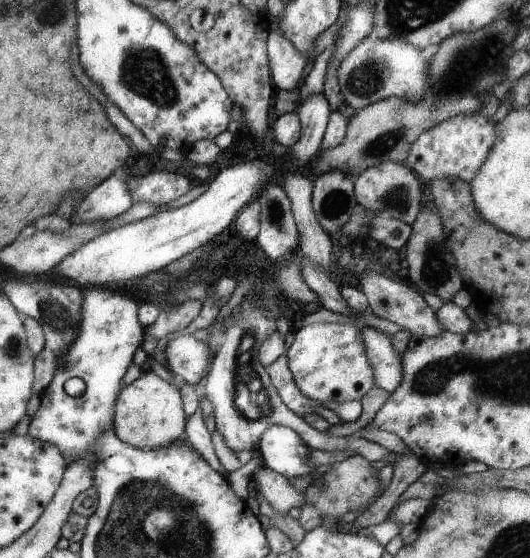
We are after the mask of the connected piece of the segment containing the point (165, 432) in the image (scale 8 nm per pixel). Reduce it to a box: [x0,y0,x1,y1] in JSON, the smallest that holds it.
[116,370,187,450]

